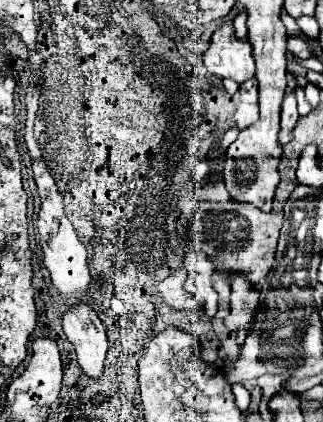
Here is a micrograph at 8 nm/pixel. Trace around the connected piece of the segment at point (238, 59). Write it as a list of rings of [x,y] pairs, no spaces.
[[[224,22],[212,34],[210,46],[204,54],[204,64],[210,74],[218,78],[232,78],[236,82],[246,82],[254,78],[254,58],[250,42],[236,40],[232,22]]]

